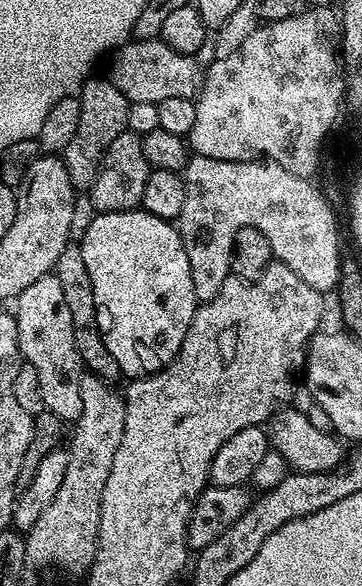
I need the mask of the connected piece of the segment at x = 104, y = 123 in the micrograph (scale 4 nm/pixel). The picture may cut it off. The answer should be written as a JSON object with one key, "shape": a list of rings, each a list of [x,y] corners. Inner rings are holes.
{"shape":[[[90,78],[81,86],[79,93],[79,126],[75,135],[67,142],[63,159],[67,166],[67,178],[71,178],[74,189],[87,190],[95,182],[101,169],[101,159],[105,157],[107,146],[127,131],[127,110],[129,100],[107,78]]]}

